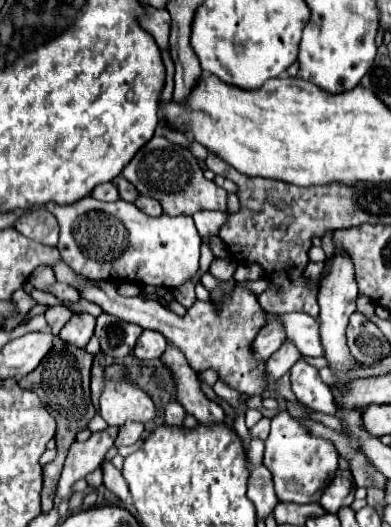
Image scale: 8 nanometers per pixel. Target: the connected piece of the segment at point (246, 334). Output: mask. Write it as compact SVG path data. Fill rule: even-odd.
M91 283L83 285L81 297L101 305L103 311L109 315L115 315L129 323L137 323L143 329L159 331L173 347L177 347L185 355L187 363L197 373L205 369L213 369L217 371L223 383L247 395L261 395L267 389L265 361L257 361L251 353L251 341L267 321L263 321L265 311L259 309L257 295L247 289L235 287L231 293L223 295L221 305L215 305L213 301L195 301L193 307L187 309L185 317L171 313L157 299L145 301L141 297L123 297L117 293L117 287L111 283L103 287L97 287Z

